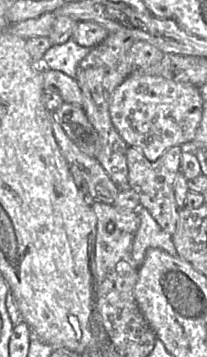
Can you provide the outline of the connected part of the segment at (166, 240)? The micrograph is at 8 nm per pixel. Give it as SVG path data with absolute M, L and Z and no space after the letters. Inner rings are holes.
M144 207L137 210L140 217L140 227L136 233L132 257L139 270L145 261L146 254L151 248L159 248L173 257L178 257L173 237L166 233Z

